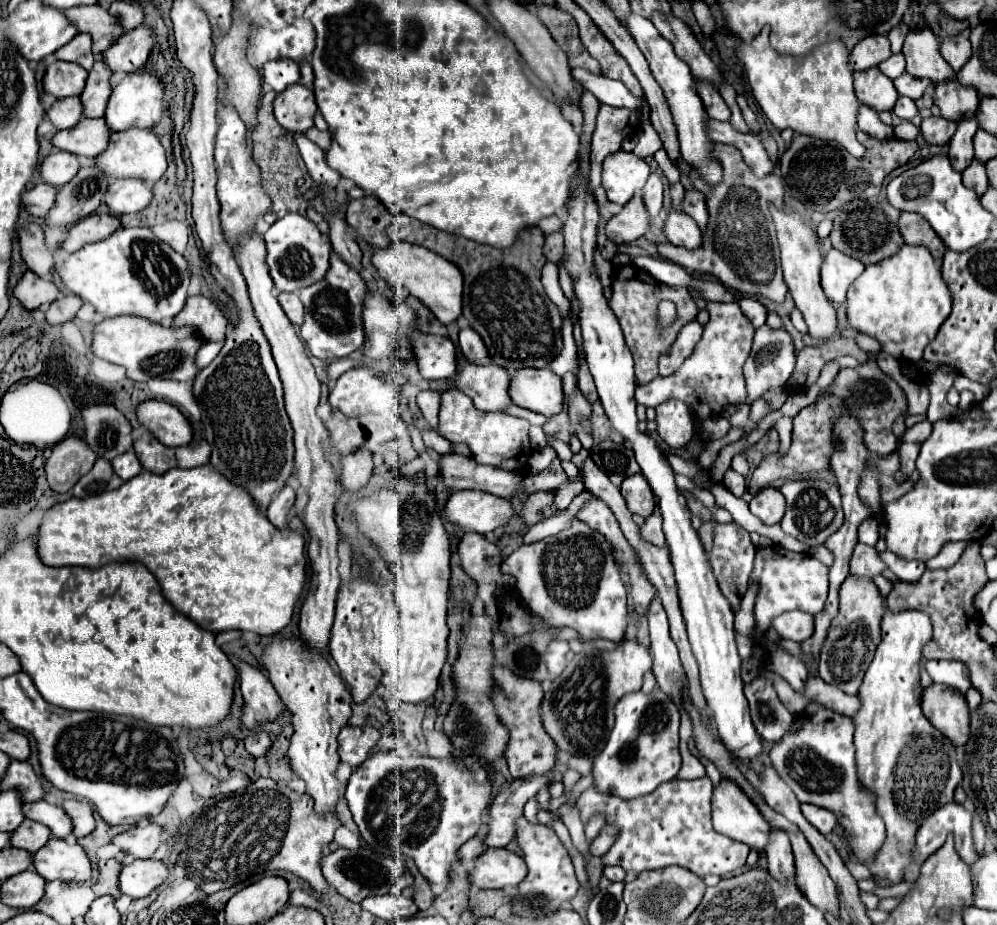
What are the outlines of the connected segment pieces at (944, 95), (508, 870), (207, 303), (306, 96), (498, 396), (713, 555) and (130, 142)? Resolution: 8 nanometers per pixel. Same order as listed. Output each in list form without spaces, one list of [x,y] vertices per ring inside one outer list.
[[[958,81],[938,83],[934,91],[934,105],[940,109],[940,117],[950,121],[972,119],[980,103],[978,93],[972,87],[964,87]]]
[[[486,849],[476,857],[472,871],[468,871],[470,885],[478,889],[516,887],[526,877],[526,865],[520,855],[506,849]]]
[[[204,295],[188,297],[184,309],[174,317],[174,327],[196,327],[204,341],[224,341],[226,325],[218,305]]]
[[[296,83],[292,87],[286,87],[276,99],[274,99],[274,117],[278,123],[292,131],[292,133],[304,133],[314,125],[314,113],[316,113],[316,101],[312,89]]]
[[[464,363],[458,369],[458,375],[446,383],[468,395],[480,411],[504,411],[508,405],[512,405],[508,397],[510,377],[502,367],[496,365],[480,367]]]
[[[716,521],[714,523],[714,547],[712,547],[708,559],[710,559],[710,565],[714,569],[714,577],[720,585],[720,591],[730,601],[734,611],[738,611],[740,599],[744,597],[744,593],[748,589],[748,571],[752,571],[754,553],[756,553],[756,547],[754,547],[748,531],[744,531],[734,521],[730,521],[730,523],[718,523]]]
[[[128,129],[128,131],[112,133],[108,147],[104,149],[104,153],[100,153],[98,157],[92,159],[92,165],[96,169],[104,171],[104,175],[110,175],[114,179],[136,177],[136,179],[144,179],[150,185],[156,183],[168,167],[166,165],[166,151],[164,151],[160,139],[150,129]]]

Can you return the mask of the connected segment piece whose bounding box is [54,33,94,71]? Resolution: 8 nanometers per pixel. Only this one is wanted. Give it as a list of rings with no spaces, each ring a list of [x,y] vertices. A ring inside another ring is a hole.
[[[78,33],[76,39],[72,39],[72,43],[60,47],[60,51],[56,51],[56,59],[60,61],[70,61],[76,63],[80,67],[84,67],[86,71],[92,69],[94,65],[94,55],[92,55],[92,39],[86,33]]]

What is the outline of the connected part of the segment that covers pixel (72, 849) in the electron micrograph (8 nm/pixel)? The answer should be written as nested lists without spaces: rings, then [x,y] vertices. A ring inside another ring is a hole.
[[[48,839],[48,843],[32,855],[34,871],[46,881],[86,881],[92,877],[92,863],[84,849],[74,841]]]

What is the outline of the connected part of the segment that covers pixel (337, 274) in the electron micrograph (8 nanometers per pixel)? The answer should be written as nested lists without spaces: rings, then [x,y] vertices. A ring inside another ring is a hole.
[[[336,253],[330,257],[330,271],[326,277],[306,289],[300,291],[300,299],[304,303],[304,323],[300,327],[300,337],[308,345],[310,353],[320,361],[340,359],[360,349],[364,343],[364,325],[362,325],[362,309],[366,297],[366,283],[358,275],[356,269],[348,267]]]

